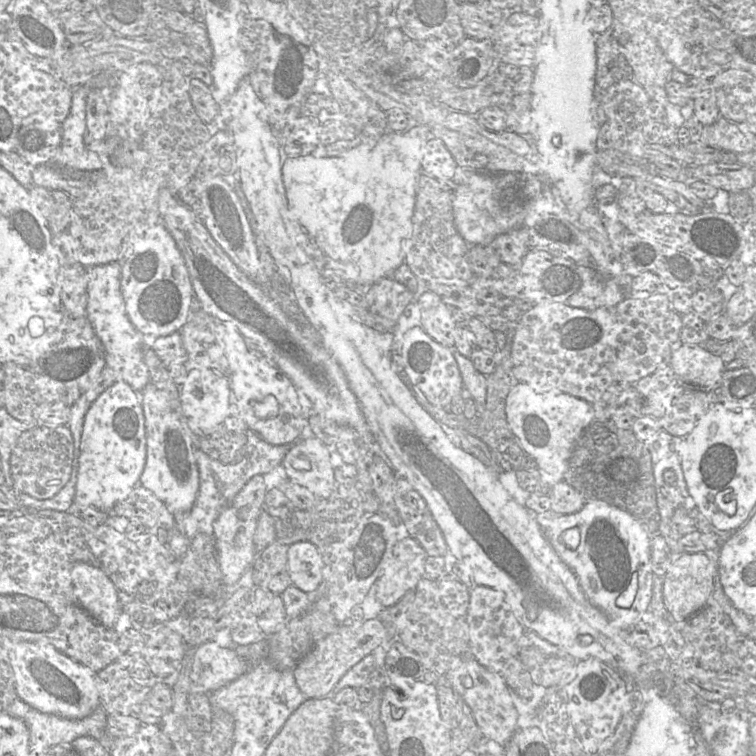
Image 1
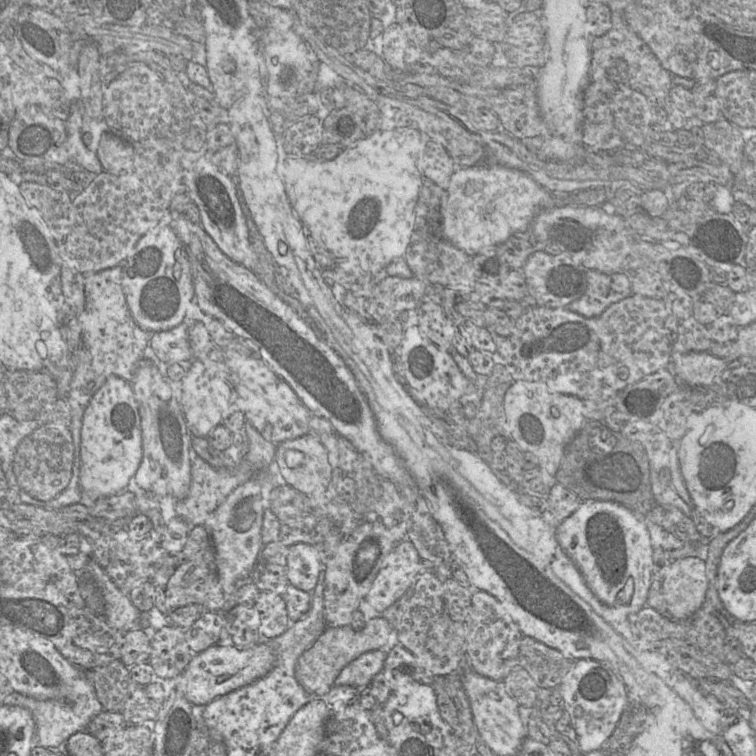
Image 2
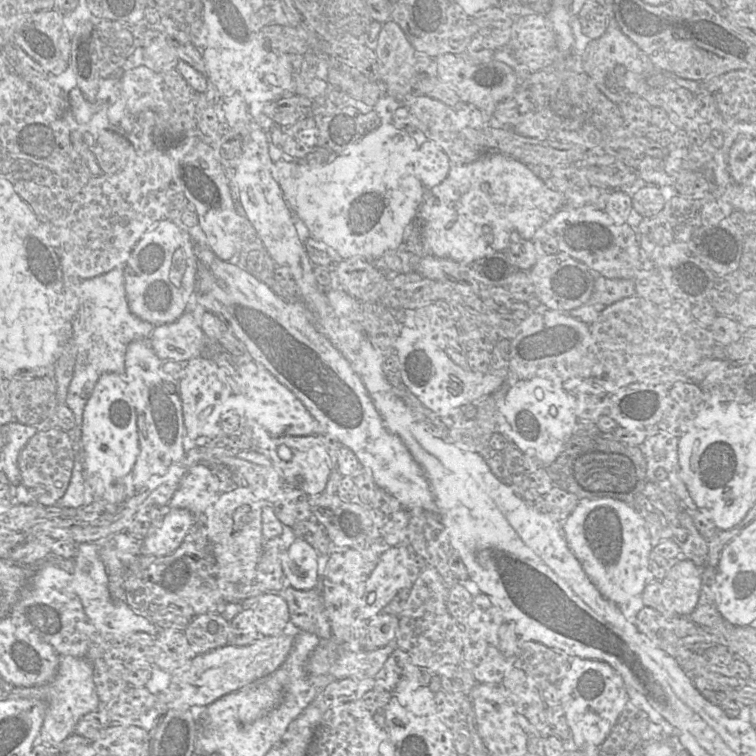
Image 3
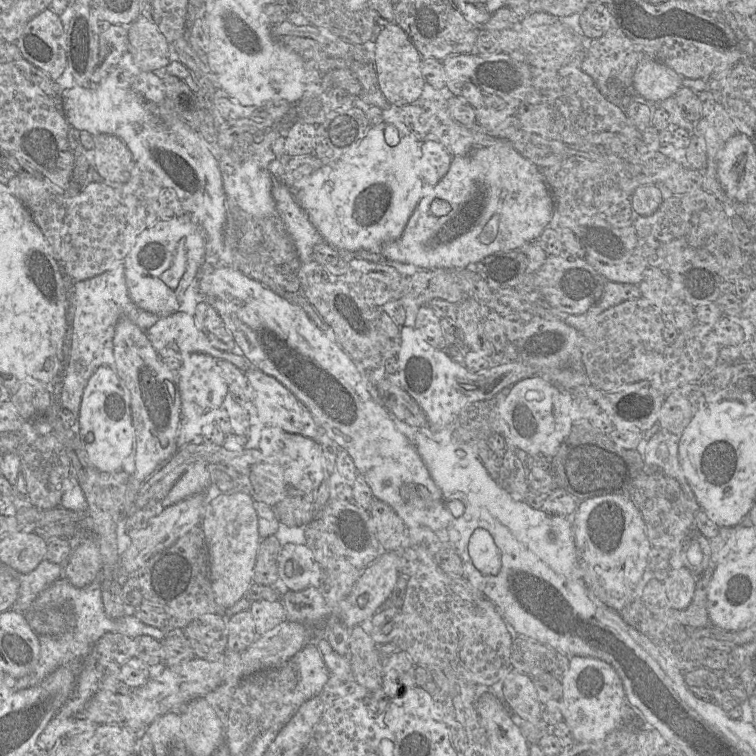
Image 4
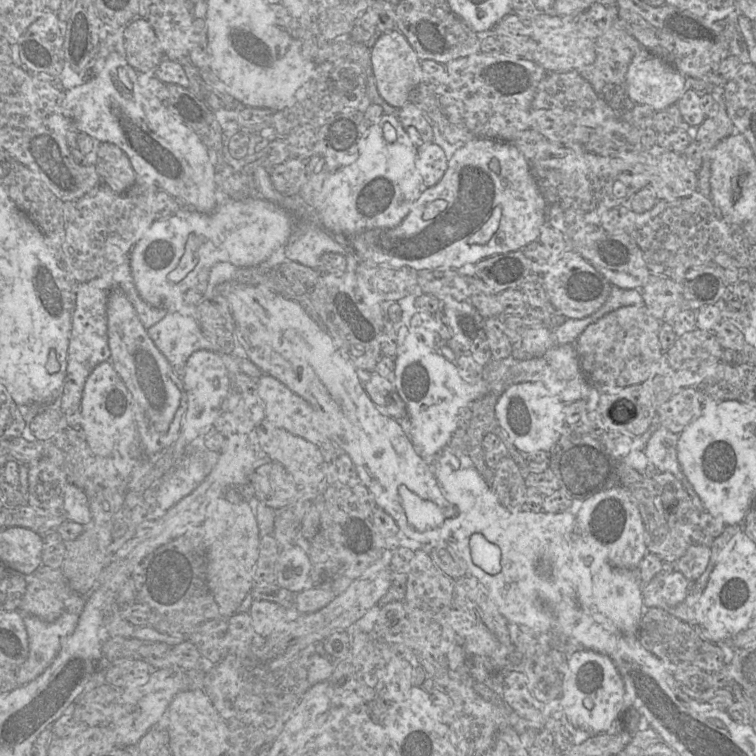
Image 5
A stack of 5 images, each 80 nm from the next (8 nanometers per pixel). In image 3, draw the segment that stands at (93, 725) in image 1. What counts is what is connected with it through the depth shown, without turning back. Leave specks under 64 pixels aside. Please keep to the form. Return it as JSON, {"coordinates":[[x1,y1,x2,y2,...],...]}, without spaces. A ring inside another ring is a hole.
{"coordinates":[[60,656,57,674,51,682,35,687,14,687,8,698,39,699,46,703,47,710,34,746,39,744,60,746,74,733,78,721,84,715,98,710,101,704,93,679,92,663,74,656]]}

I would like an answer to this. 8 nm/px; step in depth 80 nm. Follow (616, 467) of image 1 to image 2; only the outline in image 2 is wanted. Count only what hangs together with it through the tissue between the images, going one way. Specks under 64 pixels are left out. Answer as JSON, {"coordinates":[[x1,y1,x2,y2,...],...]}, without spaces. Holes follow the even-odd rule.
{"coordinates":[[585,421,565,448,554,480,582,501,611,502,644,517,654,506,650,464,643,445,625,438,601,421]]}

